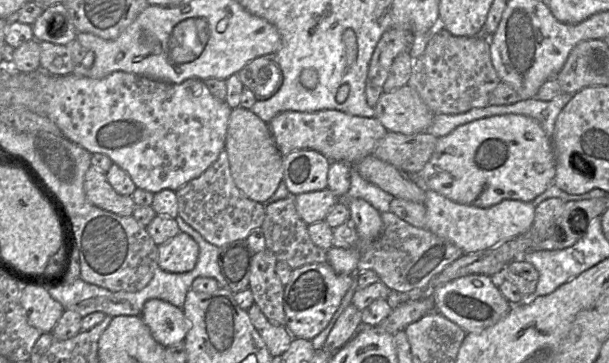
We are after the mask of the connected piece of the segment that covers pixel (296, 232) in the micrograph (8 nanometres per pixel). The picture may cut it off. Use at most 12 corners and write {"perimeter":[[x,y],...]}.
{"perimeter":[[294,196],[265,206],[266,248],[294,270],[327,262]]}

